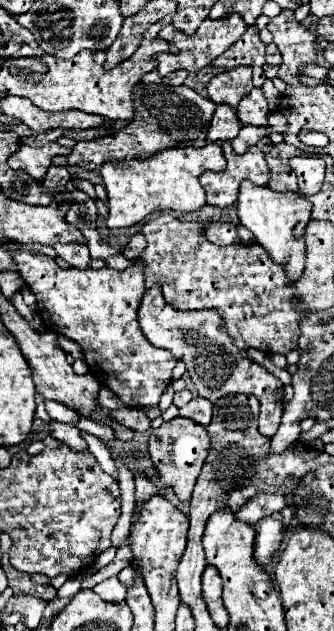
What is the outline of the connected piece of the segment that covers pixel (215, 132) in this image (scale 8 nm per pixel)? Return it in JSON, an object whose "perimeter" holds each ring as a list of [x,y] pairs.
{"perimeter":[[[218,105],[208,129],[208,141],[232,141],[242,123],[230,105]]]}

